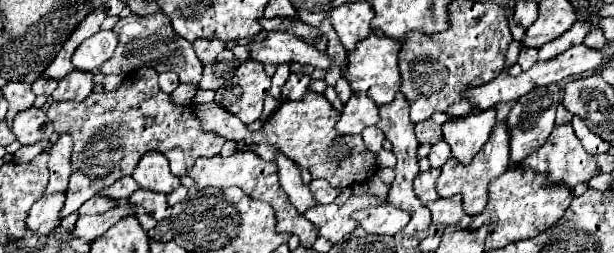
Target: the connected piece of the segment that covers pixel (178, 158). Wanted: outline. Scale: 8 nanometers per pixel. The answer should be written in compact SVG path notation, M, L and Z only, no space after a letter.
M140 68L124 78L122 86L112 92L94 92L82 102L56 102L46 108L58 134L70 134L74 142L72 150L72 176L66 192L60 220L76 212L86 200L90 200L102 188L112 186L116 180L130 176L146 152L162 152L172 168L172 174L184 176L200 156L220 154L226 138L206 132L200 126L192 106L180 106L160 90L158 72L152 68Z

